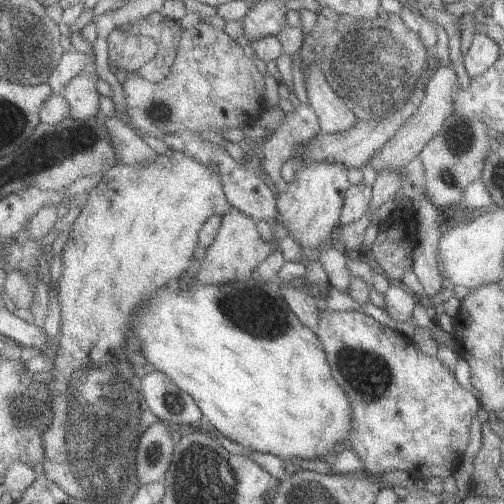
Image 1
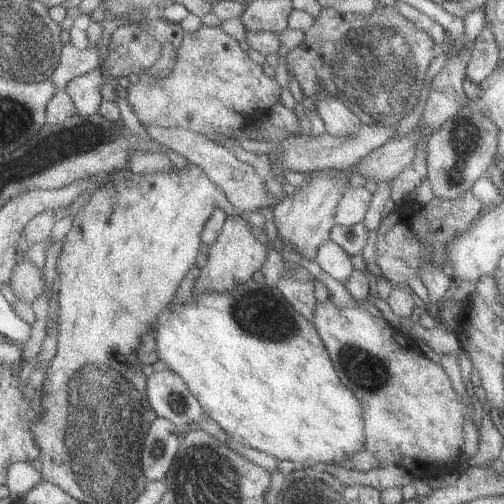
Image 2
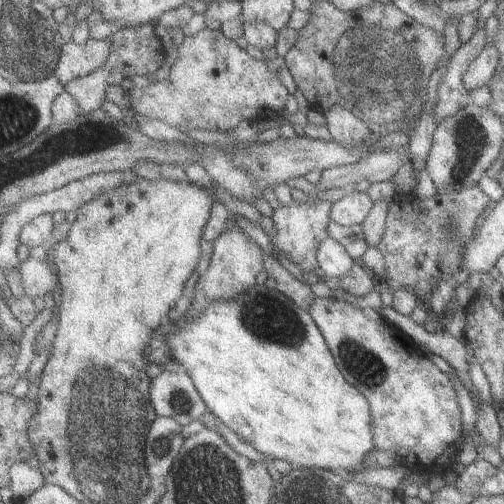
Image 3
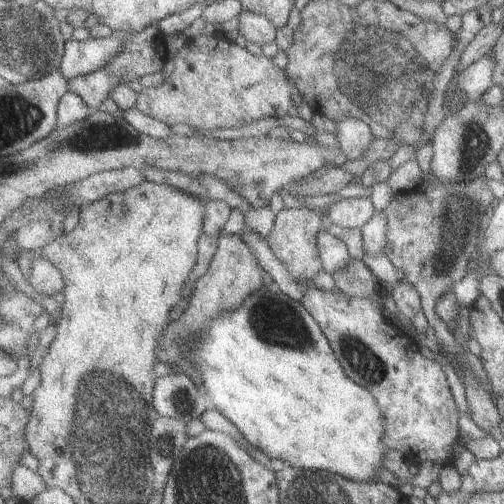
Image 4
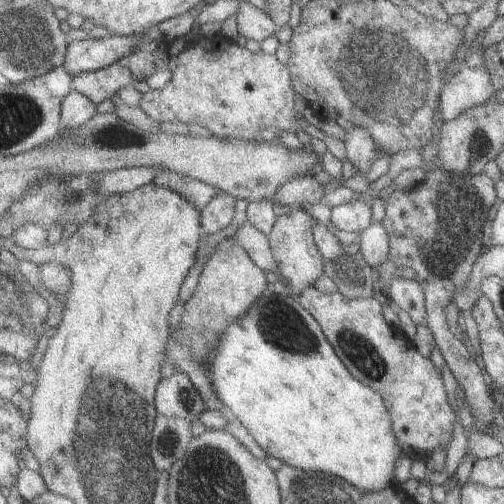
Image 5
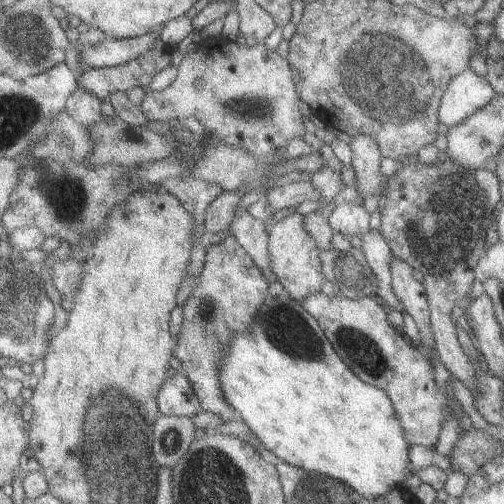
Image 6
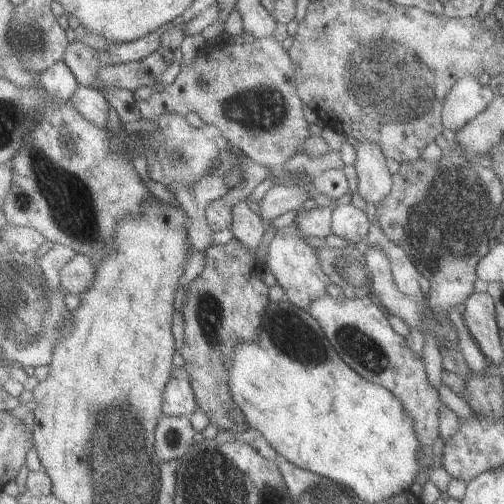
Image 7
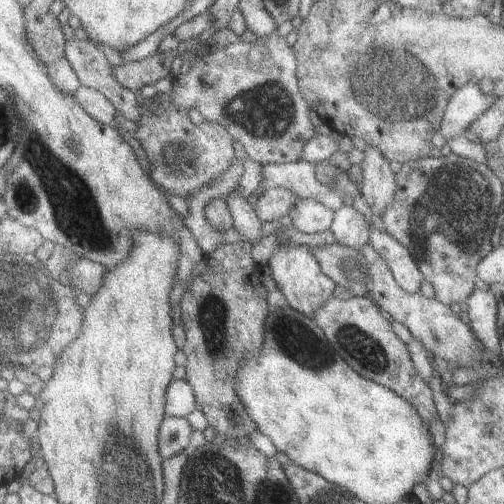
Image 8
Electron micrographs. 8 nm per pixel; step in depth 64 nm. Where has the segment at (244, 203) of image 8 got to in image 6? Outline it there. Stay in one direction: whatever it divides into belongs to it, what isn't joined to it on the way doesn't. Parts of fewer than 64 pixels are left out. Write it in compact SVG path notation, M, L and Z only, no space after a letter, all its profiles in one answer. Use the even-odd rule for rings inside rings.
M245 208L237 210L237 218L231 226L233 236L249 250L249 254L255 258L257 266L263 268L271 268L271 252L269 252L269 244L271 244L271 234L267 230L267 224L255 220Z

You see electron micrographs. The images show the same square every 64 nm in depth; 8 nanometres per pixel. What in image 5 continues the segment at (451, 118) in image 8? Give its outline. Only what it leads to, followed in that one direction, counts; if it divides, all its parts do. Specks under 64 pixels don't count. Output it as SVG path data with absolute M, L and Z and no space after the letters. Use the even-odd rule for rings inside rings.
M465 62L459 66L459 74L455 74L447 82L447 90L443 92L443 102L439 106L443 124L457 120L467 110L475 106L483 106L497 96L497 88L493 86L493 78L489 76L485 64L479 68L469 68Z

